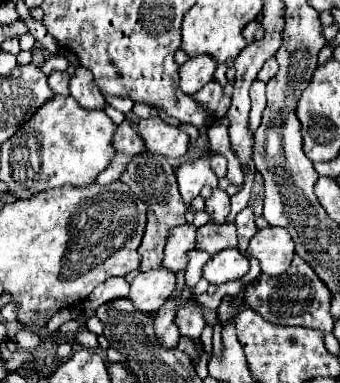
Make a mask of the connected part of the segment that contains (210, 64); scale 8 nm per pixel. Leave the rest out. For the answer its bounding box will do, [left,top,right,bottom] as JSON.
[179,55,217,95]

